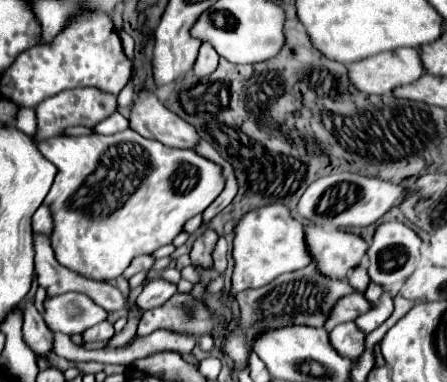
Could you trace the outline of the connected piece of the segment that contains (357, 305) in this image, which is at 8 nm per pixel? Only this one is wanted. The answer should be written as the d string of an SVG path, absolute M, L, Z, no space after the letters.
M353 292L353 294L349 294L349 296L345 296L345 298L341 298L341 300L337 302L337 306L335 306L333 314L329 316L325 328L331 330L333 326L337 326L337 324L341 324L341 322L355 320L357 316L369 312L369 308L373 308L373 304L371 304L363 294Z

